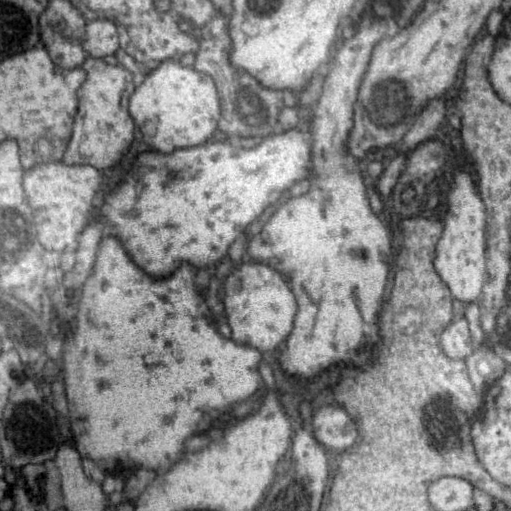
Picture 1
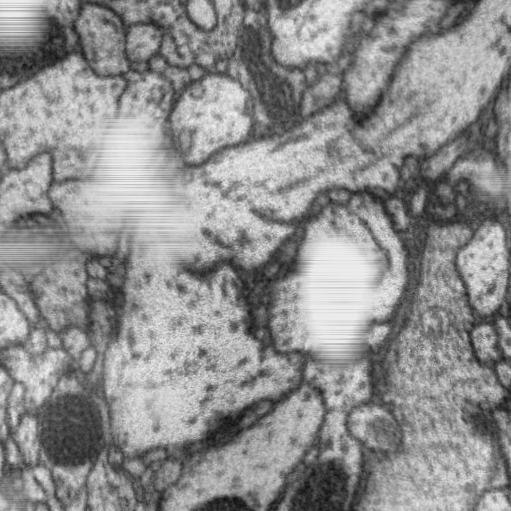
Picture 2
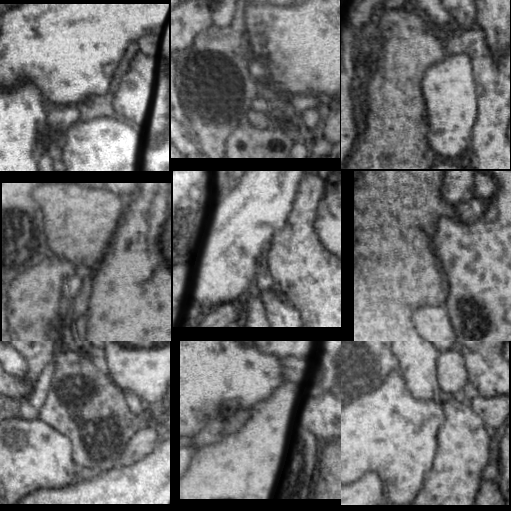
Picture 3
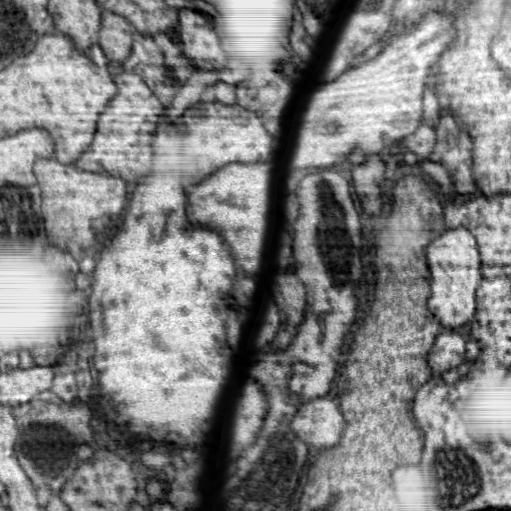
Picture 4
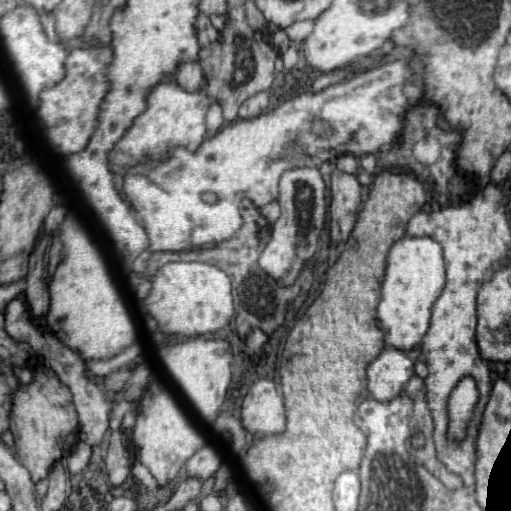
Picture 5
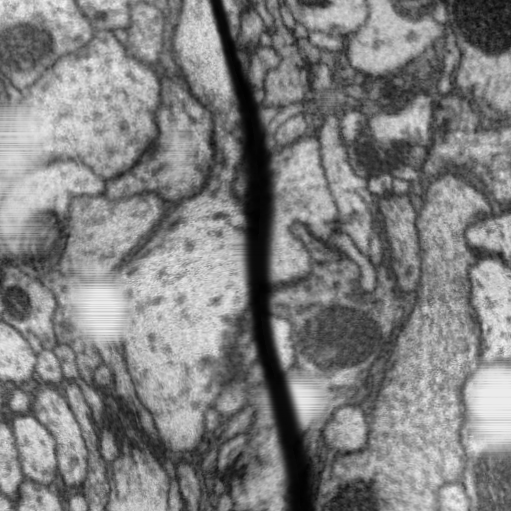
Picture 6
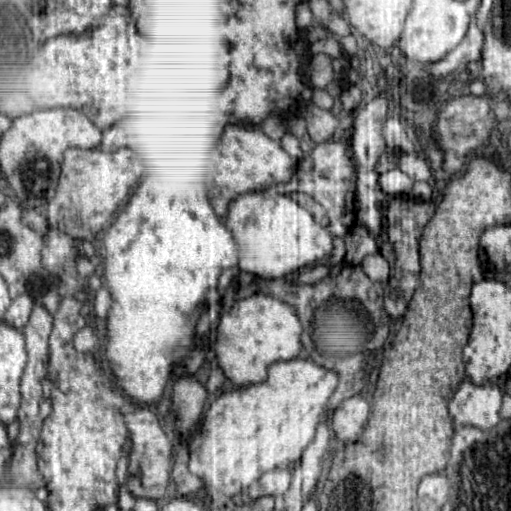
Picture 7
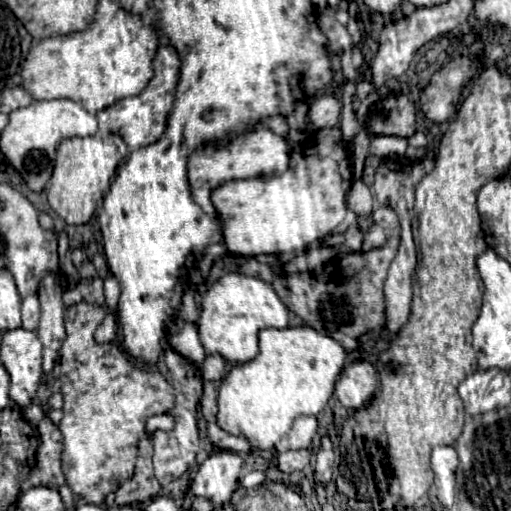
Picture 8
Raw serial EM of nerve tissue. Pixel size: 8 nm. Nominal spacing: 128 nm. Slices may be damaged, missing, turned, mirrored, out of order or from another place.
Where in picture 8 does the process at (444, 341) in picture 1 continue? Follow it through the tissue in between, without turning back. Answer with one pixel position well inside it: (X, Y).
(478, 399)

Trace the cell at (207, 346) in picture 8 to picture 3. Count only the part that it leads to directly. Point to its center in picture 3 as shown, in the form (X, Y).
(106, 159)

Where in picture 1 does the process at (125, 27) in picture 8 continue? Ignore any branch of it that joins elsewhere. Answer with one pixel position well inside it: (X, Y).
(25, 98)

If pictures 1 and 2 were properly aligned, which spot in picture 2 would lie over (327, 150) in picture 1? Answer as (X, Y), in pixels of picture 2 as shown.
(356, 152)

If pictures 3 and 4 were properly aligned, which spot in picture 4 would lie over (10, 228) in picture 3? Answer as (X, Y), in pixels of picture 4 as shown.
(10, 214)

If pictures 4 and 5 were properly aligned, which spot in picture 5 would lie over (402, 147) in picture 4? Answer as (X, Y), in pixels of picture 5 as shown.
(382, 152)

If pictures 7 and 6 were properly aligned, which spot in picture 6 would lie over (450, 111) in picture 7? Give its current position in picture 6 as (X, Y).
(422, 110)

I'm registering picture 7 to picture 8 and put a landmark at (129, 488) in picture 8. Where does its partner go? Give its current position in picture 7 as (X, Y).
(101, 507)

